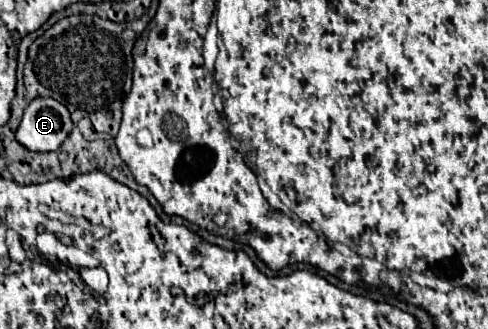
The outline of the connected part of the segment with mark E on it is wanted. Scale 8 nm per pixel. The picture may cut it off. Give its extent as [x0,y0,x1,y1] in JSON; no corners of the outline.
[16,97,70,151]

